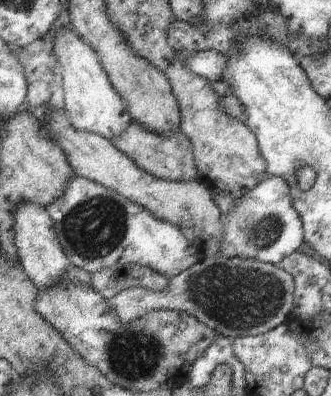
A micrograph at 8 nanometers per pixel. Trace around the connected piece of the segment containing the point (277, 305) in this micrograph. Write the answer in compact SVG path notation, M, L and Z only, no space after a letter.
M218 253L211 258L200 258L193 266L167 278L167 282L163 292L131 287L106 301L112 313L124 323L157 309L183 311L213 329L217 335L230 339L263 334L287 322L291 316L292 276L271 263L243 260L237 256L226 257Z

